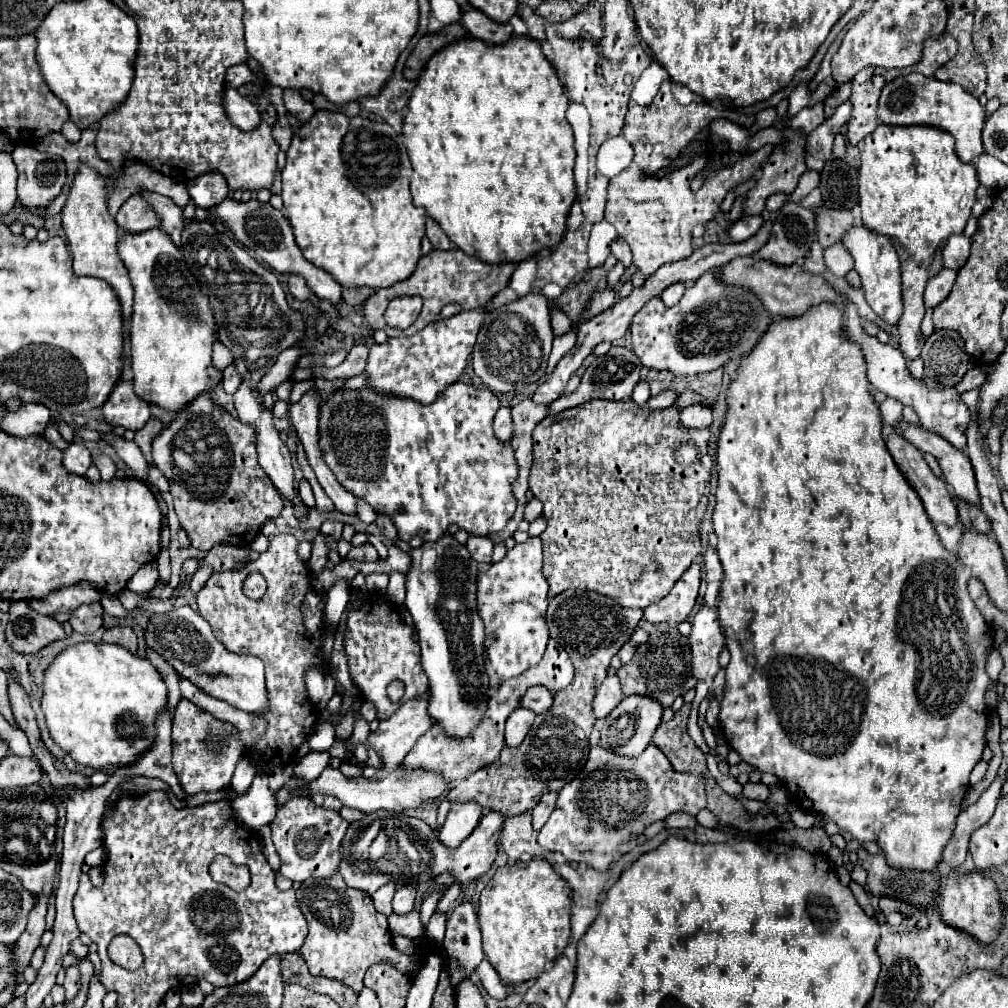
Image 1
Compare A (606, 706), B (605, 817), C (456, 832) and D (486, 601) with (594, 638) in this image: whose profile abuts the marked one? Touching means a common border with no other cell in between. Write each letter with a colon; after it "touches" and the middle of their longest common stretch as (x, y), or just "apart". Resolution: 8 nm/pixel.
A: touches (594, 698)
B: touches (580, 770)
C: touches (469, 801)
D: touches (545, 618)

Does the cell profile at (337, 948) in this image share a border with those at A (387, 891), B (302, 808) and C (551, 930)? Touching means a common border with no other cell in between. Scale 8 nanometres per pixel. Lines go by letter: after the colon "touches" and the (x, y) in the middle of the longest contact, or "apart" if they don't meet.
A: touches (377, 909)
B: touches (321, 878)
C: apart

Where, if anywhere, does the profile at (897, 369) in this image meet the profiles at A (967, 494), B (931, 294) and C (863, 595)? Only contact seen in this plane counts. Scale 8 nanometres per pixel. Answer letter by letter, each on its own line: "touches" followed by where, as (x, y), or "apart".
A: touches (941, 436)
B: apart
C: touches (858, 345)

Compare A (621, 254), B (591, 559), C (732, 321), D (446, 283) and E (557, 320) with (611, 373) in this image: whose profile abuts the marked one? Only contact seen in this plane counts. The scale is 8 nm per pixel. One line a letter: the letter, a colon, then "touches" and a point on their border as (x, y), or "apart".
A: apart
B: touches (589, 401)
C: touches (637, 359)
D: apart
E: apart

